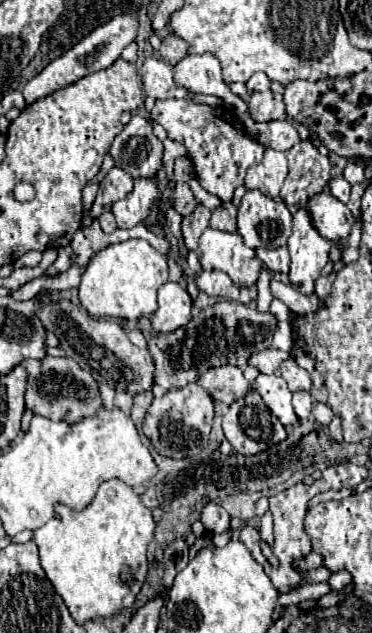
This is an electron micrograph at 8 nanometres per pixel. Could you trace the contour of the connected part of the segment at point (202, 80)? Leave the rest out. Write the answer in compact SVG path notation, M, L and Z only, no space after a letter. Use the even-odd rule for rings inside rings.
M213 54L185 56L181 62L175 64L175 82L191 92L213 94L221 98L223 106L237 116L243 116L247 112L247 104L239 96L235 96L223 82L221 64Z

